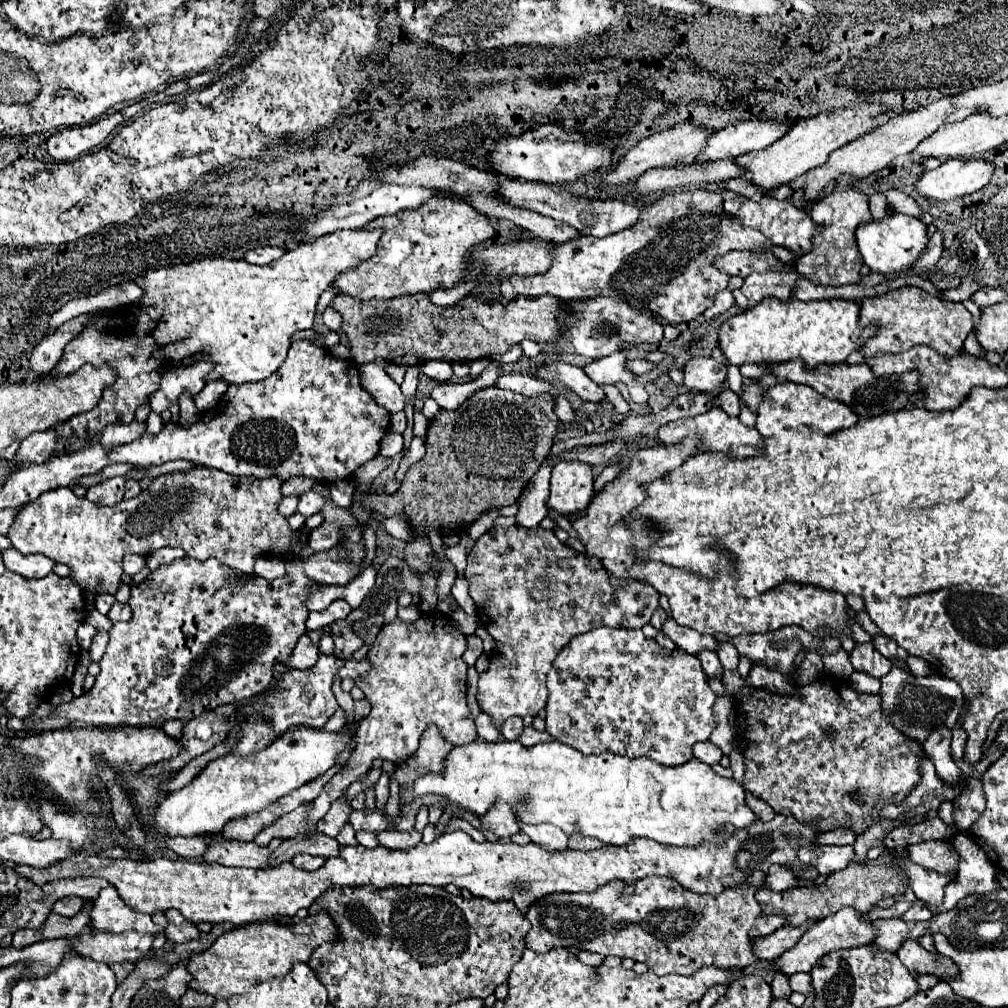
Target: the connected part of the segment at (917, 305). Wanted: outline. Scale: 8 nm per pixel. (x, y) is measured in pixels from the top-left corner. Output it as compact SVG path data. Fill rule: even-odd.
M914 286L888 290L886 294L874 298L864 298L860 324L868 326L870 322L878 326L878 334L868 338L868 342L862 346L864 356L874 356L880 352L898 354L916 344L926 344L944 356L954 356L974 328L974 318L962 304L940 302L938 298Z

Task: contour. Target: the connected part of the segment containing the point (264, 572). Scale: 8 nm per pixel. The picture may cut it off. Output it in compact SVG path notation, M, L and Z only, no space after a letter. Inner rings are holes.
M258 558L256 562L256 574L264 580L276 580L282 578L284 572L284 562L278 558Z

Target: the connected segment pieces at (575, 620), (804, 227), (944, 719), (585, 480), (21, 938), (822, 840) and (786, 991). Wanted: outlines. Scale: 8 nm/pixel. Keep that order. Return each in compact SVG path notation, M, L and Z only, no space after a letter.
M520 526L492 528L480 536L470 550L464 576L470 582L470 596L478 606L480 624L484 624L494 640L498 640L494 650L500 650L500 654L492 656L490 668L480 674L478 680L478 704L492 716L498 728L510 716L536 716L546 706L546 672L550 670L556 654L572 640L572 636L596 630L600 626L642 628L650 622L650 616L658 608L660 600L660 594L642 582L612 586L608 572L598 558L578 554L568 544L562 544L552 530L542 526L532 530Z
M764 196L760 200L726 200L724 210L730 216L740 218L746 226L760 228L774 244L786 246L794 252L800 250L800 254L804 254L812 248L812 238L816 236L816 232L820 232L820 228L812 222L812 218L802 208L798 208L798 206L794 206L792 202L786 202L786 200L780 202L772 196Z
M894 666L884 678L882 678L882 708L890 716L892 724L906 734L912 740L918 740L920 744L928 738L928 734L938 726L952 728L958 722L958 716L962 712L964 694L958 682L946 678L946 676L926 676L926 678L914 678Z
M558 462L552 468L548 508L558 514L574 514L586 510L594 494L592 468L584 462Z
M16 930L14 934L14 948L24 948L36 942L36 930Z
M846 828L822 832L822 834L816 836L818 846L824 846L824 844L854 844L854 842L856 842L856 834L852 830L846 830Z
M776 972L770 986L772 986L772 996L776 996L776 998L780 998L780 996L788 998L788 996L792 994L792 988L788 986L788 976L786 976L786 974Z

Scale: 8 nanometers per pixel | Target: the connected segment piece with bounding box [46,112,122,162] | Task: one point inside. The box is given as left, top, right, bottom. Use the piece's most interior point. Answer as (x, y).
(69, 144)

